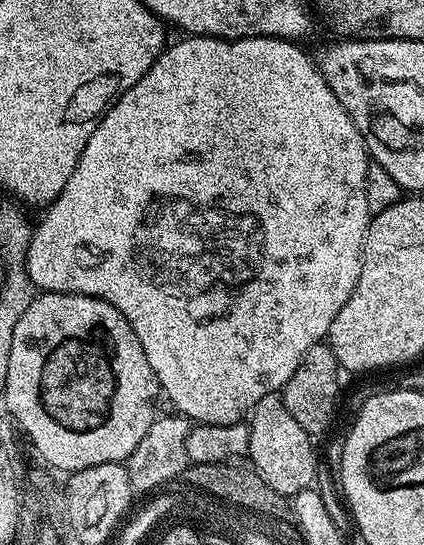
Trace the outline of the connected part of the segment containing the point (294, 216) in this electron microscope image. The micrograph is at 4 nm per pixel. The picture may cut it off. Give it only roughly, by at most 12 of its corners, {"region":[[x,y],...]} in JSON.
{"region":[[189,36],[32,229],[238,424],[360,277],[368,148],[299,43]]}

